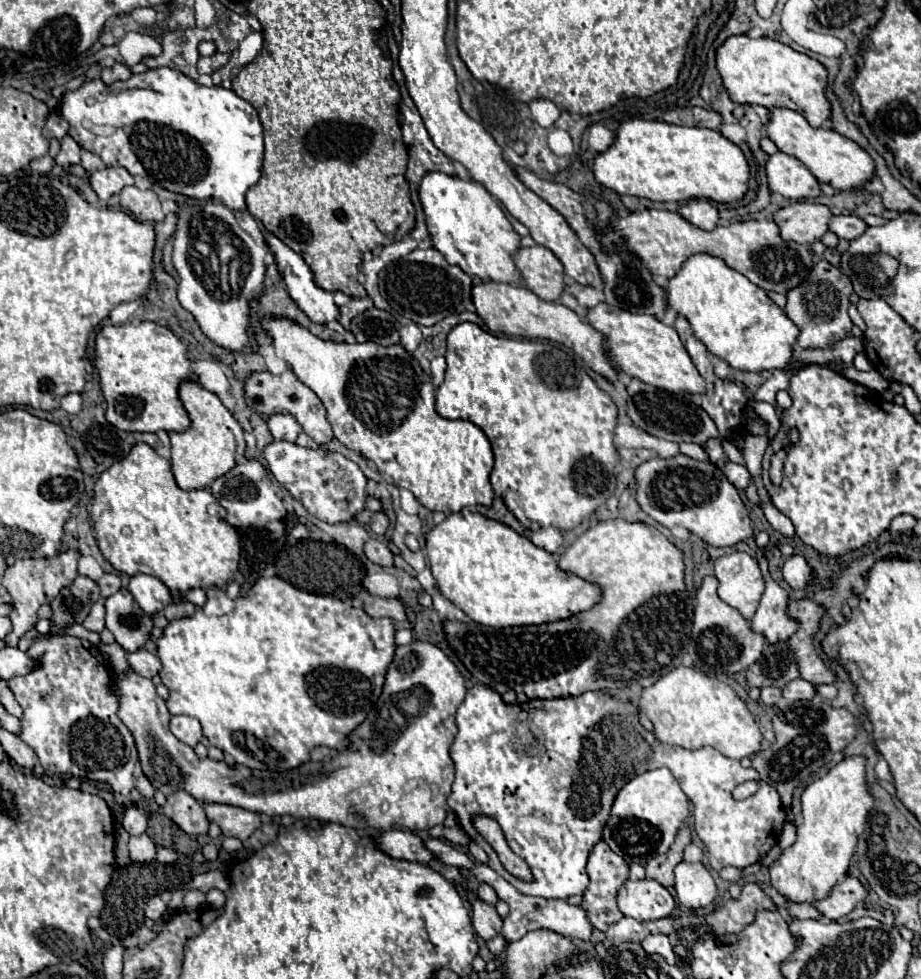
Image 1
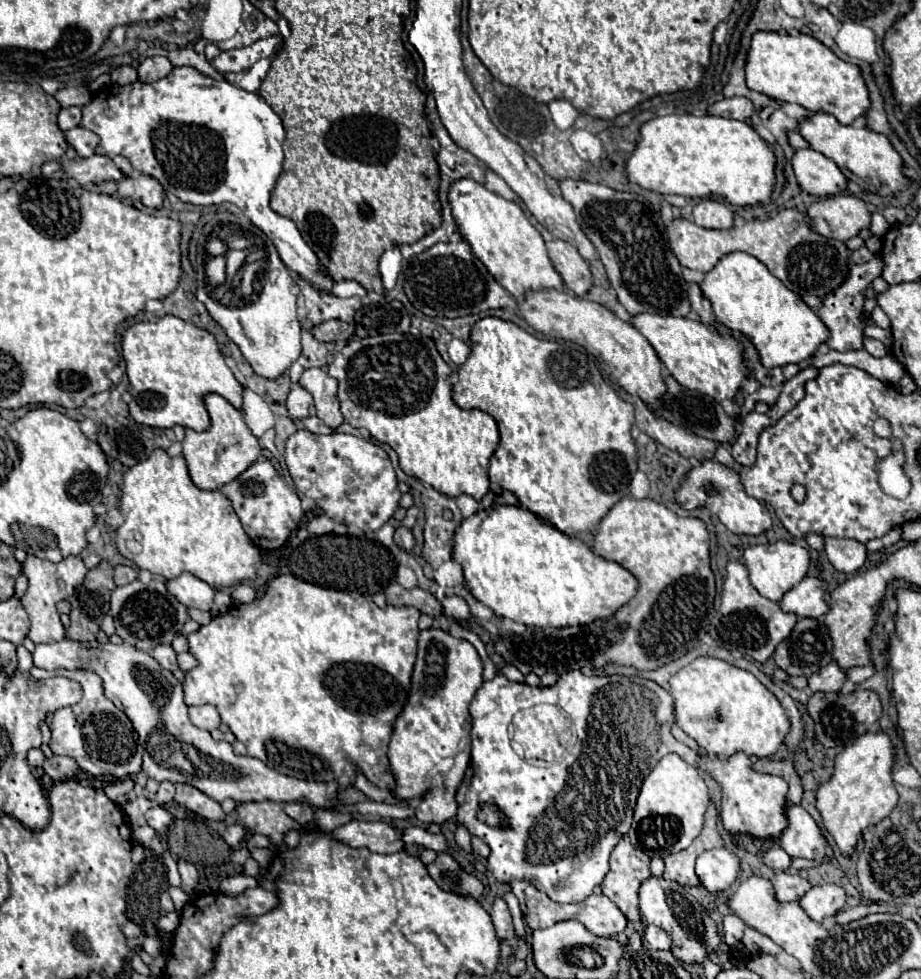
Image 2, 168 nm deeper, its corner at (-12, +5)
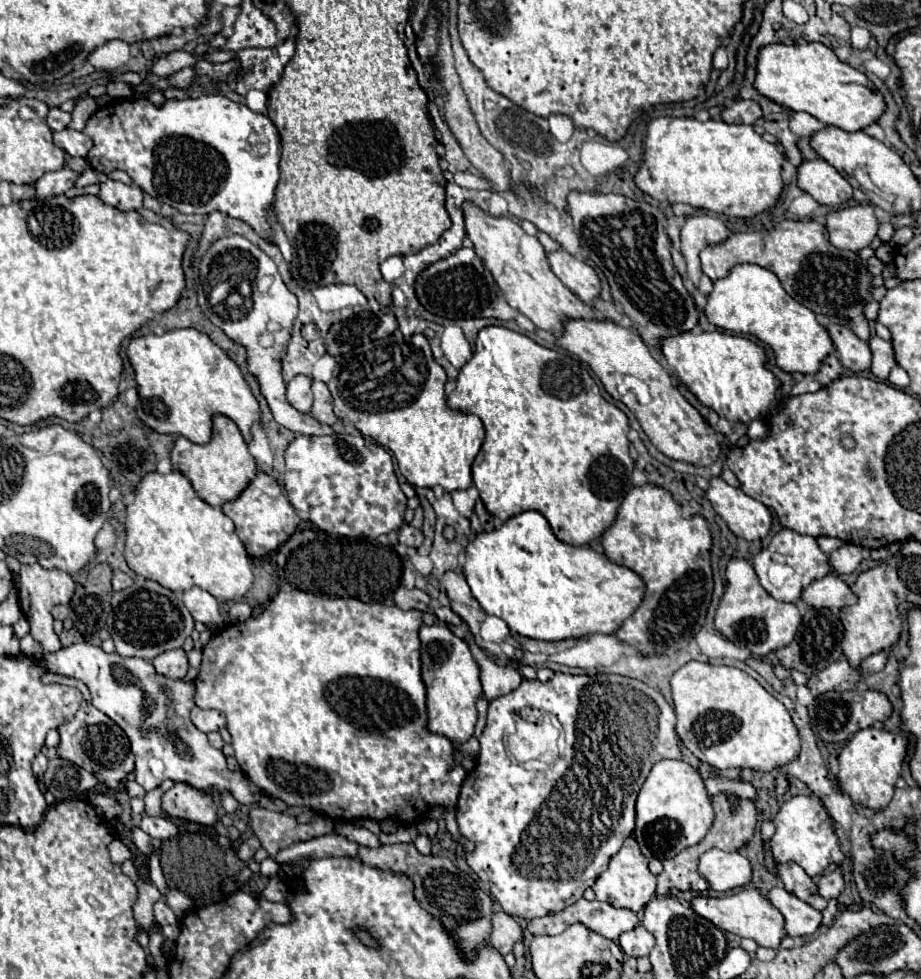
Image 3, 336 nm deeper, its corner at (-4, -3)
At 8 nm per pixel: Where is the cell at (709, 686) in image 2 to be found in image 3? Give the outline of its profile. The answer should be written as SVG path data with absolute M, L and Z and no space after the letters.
M690 661L672 675L670 685L672 685L674 711L678 717L676 733L680 741L704 763L716 769L748 767L756 771L772 771L774 767L780 767L796 759L796 753L800 751L800 739L786 707L748 673L736 667L714 667L708 663Z

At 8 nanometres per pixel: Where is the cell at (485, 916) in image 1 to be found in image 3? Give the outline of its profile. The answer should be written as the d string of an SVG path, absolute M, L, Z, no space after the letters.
M496 911L492 915L492 935L490 945L498 949L502 955L512 953L512 945L522 941L522 927L504 911Z

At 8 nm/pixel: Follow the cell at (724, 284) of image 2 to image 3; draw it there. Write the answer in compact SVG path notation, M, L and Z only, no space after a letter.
M736 265L726 277L714 281L714 289L708 295L704 313L708 321L716 327L760 339L766 347L772 349L774 365L788 373L816 373L820 361L830 351L834 351L832 339L828 337L826 329L816 321L816 315L792 297L788 297L778 277L758 265Z

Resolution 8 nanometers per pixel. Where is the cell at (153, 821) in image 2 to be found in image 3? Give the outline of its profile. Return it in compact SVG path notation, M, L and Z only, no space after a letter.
M144 815L142 817L142 823L140 823L140 829L144 833L148 833L154 841L164 841L164 839L170 839L170 837L174 837L178 833L176 825L170 819L162 817L162 815L160 817Z

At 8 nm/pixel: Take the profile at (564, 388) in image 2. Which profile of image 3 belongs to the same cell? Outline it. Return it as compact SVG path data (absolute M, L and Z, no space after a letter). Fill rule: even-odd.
M484 327L478 335L476 335L476 343L474 343L474 355L472 359L460 369L458 373L458 379L456 379L456 389L448 395L448 407L454 409L454 411L462 411L462 413L472 413L476 417L482 419L484 423L484 429L486 429L486 439L484 439L484 445L472 465L472 479L474 479L474 485L476 489L480 491L480 497L486 505L486 509L500 517L500 519L508 519L508 517L514 517L522 511L538 511L546 517L546 521L550 523L554 535L564 541L564 543L570 543L570 545L586 545L590 543L592 539L598 539L604 529L608 529L608 525L612 525L612 521L616 519L616 511L622 503L622 499L626 497L626 493L632 489L632 471L634 471L634 461L630 457L630 441L628 441L628 417L618 409L614 407L612 403L608 403L602 395L600 395L600 389L596 385L596 381L590 377L588 369L584 363L580 363L580 359L576 359L574 355L568 355L568 353L558 353L558 351L552 351L548 347L542 347L538 343L534 343L530 337L522 335L522 333L516 333L512 329L506 329L506 327ZM614 479L614 483L618 481L618 485L610 487L610 481ZM620 487L622 487L622 495L620 495Z

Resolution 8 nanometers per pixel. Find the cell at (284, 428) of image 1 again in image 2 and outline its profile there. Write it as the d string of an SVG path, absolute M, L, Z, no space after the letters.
M296 385L296 387L290 389L286 405L288 405L288 411L290 411L290 415L292 415L294 421L300 421L300 419L310 417L310 415L316 413L312 395L304 387L300 387L300 385Z

